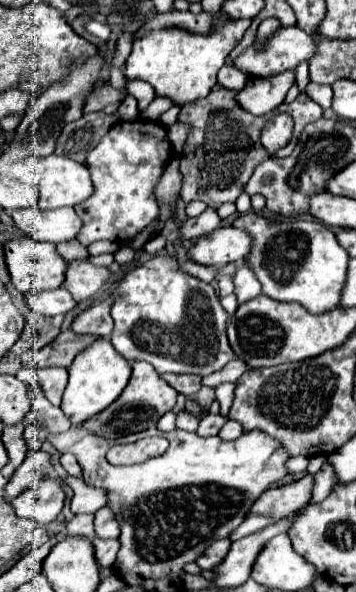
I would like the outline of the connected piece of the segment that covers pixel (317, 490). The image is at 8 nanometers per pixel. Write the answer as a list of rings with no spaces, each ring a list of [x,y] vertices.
[[[325,464],[325,466],[313,476],[313,480],[315,480],[315,482],[313,482],[313,492],[311,492],[311,500],[309,500],[309,504],[323,502],[323,500],[329,496],[331,488],[333,488],[333,484],[335,484],[331,466]]]

